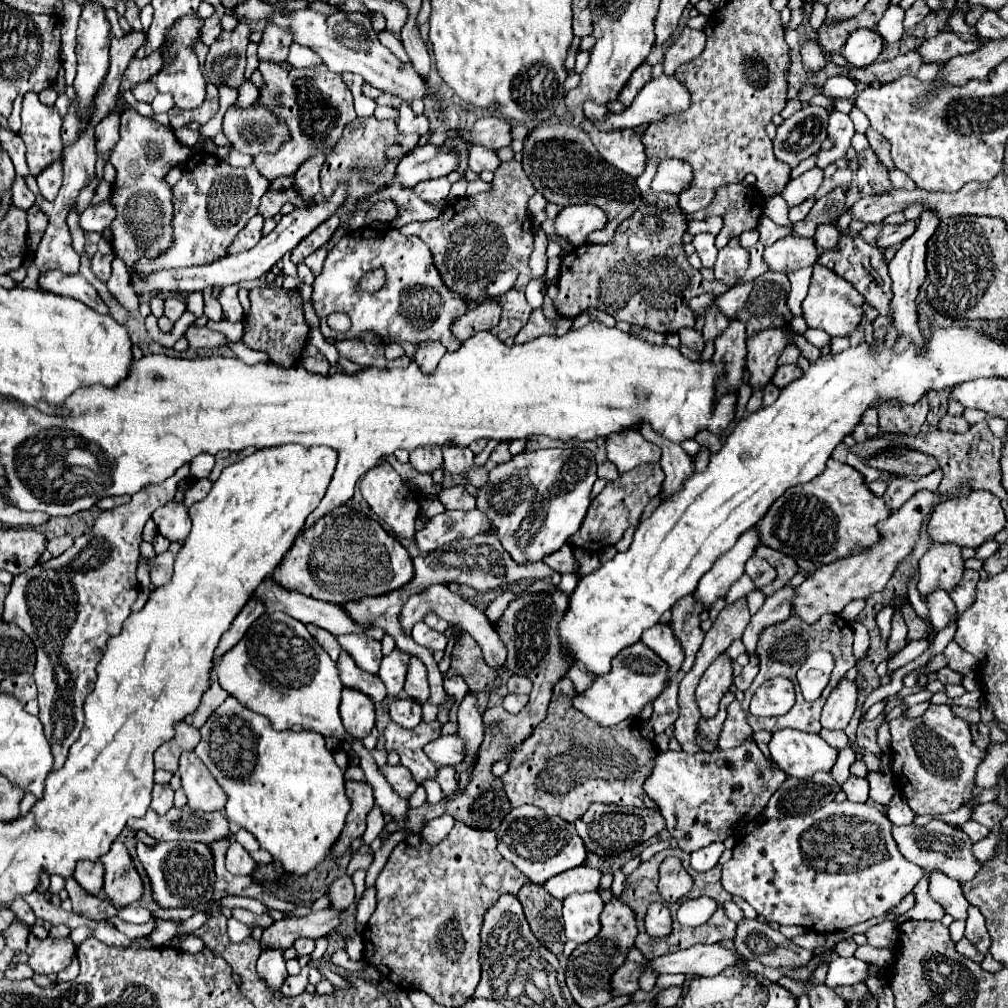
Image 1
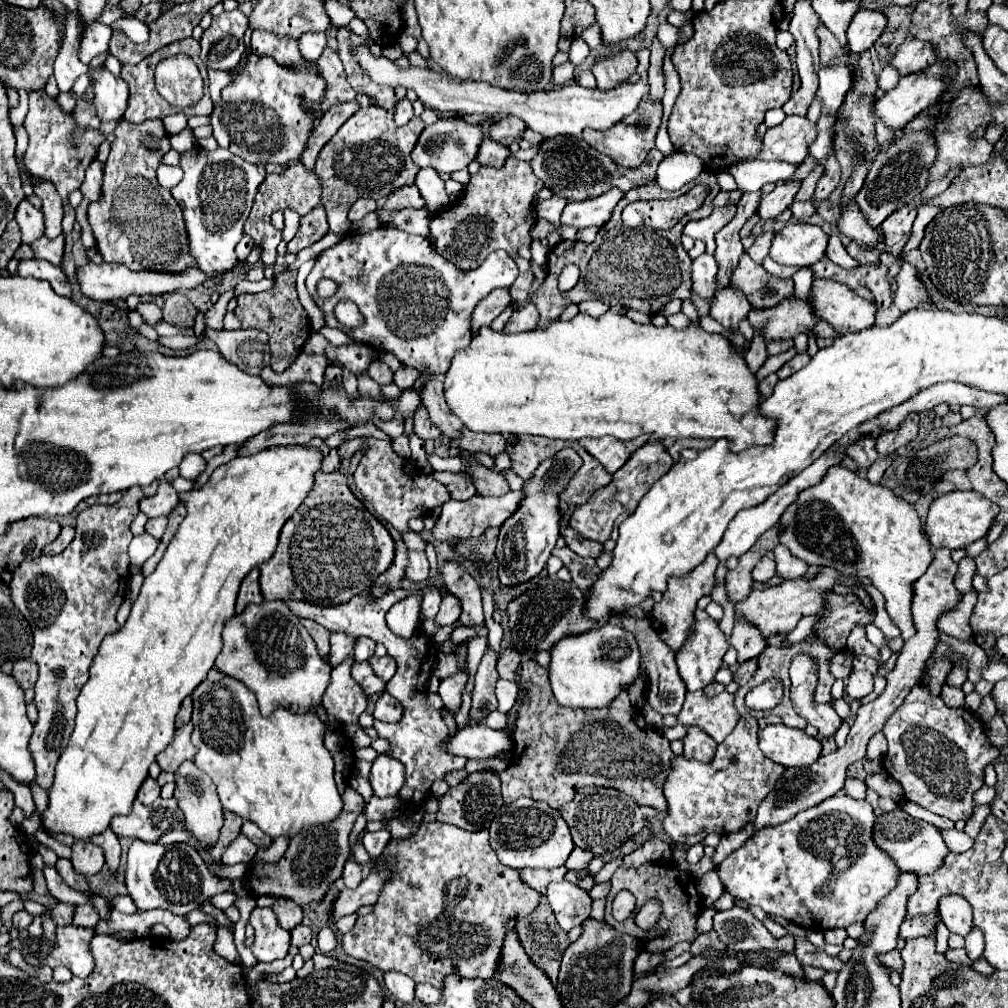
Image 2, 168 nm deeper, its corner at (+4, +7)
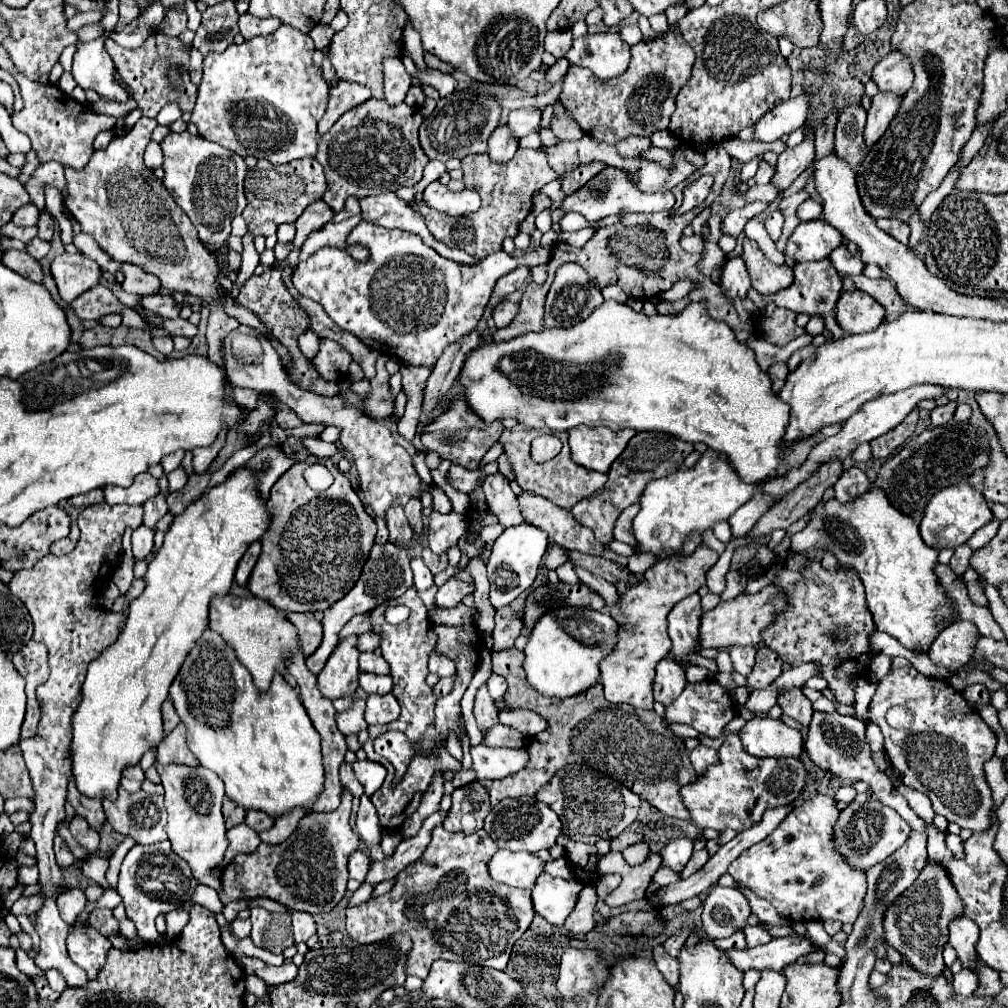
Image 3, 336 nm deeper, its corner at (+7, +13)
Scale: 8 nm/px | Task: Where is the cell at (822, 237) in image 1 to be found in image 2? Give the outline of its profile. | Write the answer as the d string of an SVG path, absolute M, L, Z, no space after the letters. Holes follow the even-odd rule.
M830 236L828 248L826 248L826 256L828 256L832 262L836 262L838 266L844 266L844 268L854 268L854 266L858 264L854 258L848 256L848 252L846 252L846 248L844 248L844 244L840 242L838 236Z

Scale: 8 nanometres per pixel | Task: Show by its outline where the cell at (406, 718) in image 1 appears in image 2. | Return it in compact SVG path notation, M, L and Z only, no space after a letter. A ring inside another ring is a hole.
M384 692L376 702L374 718L382 720L382 722L398 722L402 718L402 704L398 700L394 700L394 696Z

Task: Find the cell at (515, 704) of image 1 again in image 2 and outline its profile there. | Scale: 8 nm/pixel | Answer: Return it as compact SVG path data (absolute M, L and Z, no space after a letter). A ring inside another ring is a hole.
M498 680L496 682L496 698L498 698L498 712L508 712L518 696L518 684L508 682L508 680Z

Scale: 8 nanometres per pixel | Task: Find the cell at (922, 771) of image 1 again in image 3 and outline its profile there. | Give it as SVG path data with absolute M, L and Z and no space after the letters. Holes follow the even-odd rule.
M905 664L879 680L869 704L869 722L881 728L885 750L893 768L901 772L903 784L929 796L935 814L973 832L983 832L993 824L993 798L983 764L995 754L997 736L965 702L961 692L945 680L927 678ZM889 710L899 710L893 724L887 722Z

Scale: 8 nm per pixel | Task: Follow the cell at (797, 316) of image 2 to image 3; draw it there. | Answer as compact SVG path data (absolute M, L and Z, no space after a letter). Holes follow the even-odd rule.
M825 258L825 260L819 260L819 262L797 262L793 266L793 270L795 270L795 280L793 280L793 284L789 288L773 294L773 296L763 296L763 294L759 294L757 290L751 288L747 292L747 298L751 298L753 304L759 310L765 310L765 306L769 302L775 302L777 306L793 310L797 314L801 314L801 312L807 312L811 316L821 314L821 316L825 316L827 330L831 330L833 341L841 338L843 330L841 330L841 326L837 326L837 320L835 320L835 304L837 304L837 300L841 296L841 278L839 278L839 272L835 270L835 266L831 264L831 260Z

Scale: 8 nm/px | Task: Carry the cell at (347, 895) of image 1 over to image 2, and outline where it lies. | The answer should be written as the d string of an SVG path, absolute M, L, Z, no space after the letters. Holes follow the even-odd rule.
M348 860L342 872L342 878L346 888L358 888L358 884L362 882L362 868L354 860Z

